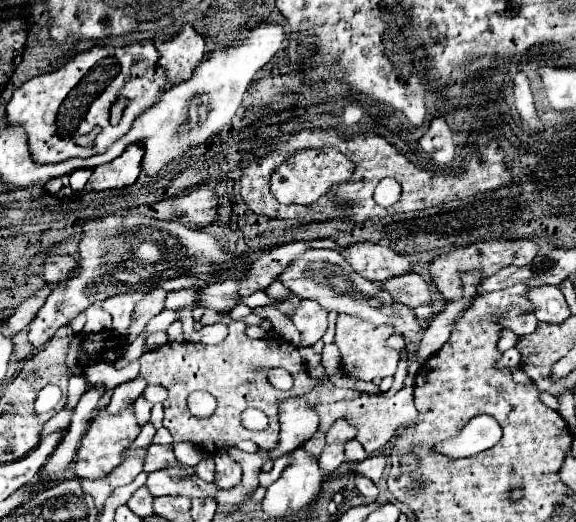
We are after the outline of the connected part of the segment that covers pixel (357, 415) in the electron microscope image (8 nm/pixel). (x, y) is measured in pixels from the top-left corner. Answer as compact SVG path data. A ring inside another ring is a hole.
M408 376L404 380L404 386L398 394L394 394L392 398L380 398L374 394L362 394L362 398L354 398L346 402L346 414L330 414L330 412L320 412L320 430L328 430L338 418L346 418L350 424L354 424L358 428L356 440L362 442L364 450L370 454L378 448L382 448L388 440L396 438L398 428L410 426L418 422L418 410L414 408L414 376Z

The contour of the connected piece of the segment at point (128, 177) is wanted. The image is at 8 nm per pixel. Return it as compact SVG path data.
M130 144L122 156L114 158L108 164L96 166L90 180L86 182L86 192L90 190L108 190L108 188L122 188L136 182L140 174L140 162L144 156L142 144Z

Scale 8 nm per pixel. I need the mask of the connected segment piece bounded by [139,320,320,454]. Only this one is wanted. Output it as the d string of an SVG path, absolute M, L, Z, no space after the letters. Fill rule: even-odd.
M234 320L230 326L230 334L226 336L226 340L222 340L220 344L216 346L206 346L206 344L194 344L194 342L168 342L156 350L144 353L139 358L140 363L140 376L146 378L148 382L158 382L162 384L166 390L168 390L168 398L164 402L164 420L162 424L170 430L170 434L174 436L174 444L178 442L192 442L196 446L200 446L204 452L208 454L216 454L222 452L224 448L228 446L234 446L236 442L242 442L242 440L252 440L254 444L258 444L258 448L262 450L272 450L276 448L278 444L278 432L280 432L280 424L278 424L278 404L284 400L284 398L292 398L292 394L312 394L314 390L320 392L320 384L318 380L312 380L308 378L308 372L306 372L306 364L302 362L300 358L300 352L298 348L294 348L290 342L286 340L252 340L244 334L244 328L246 324L242 320ZM270 368L284 368L292 374L294 378L294 388L288 390L288 392L282 392L282 390L276 390L268 380L266 380L266 370ZM194 390L206 390L210 392L216 400L218 400L218 408L216 412L210 416L210 418L194 418L190 412L188 412L188 406L186 406L186 398L190 392ZM246 408L258 408L262 412L266 412L268 420L270 420L270 426L262 432L250 432L246 430L242 424L240 424L240 414L246 410Z

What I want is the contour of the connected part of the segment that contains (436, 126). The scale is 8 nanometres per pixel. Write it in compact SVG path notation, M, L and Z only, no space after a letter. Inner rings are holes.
M442 116L432 118L428 130L422 134L419 144L424 152L432 156L438 164L448 164L454 158L454 140L452 130Z

